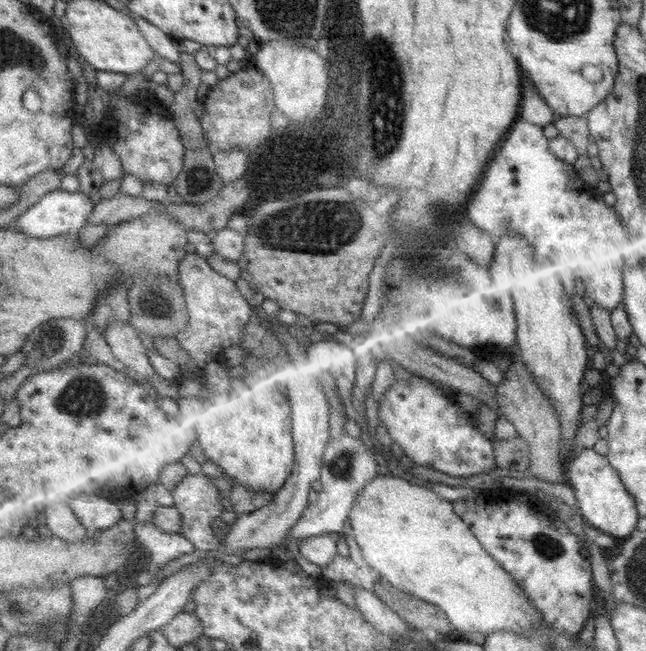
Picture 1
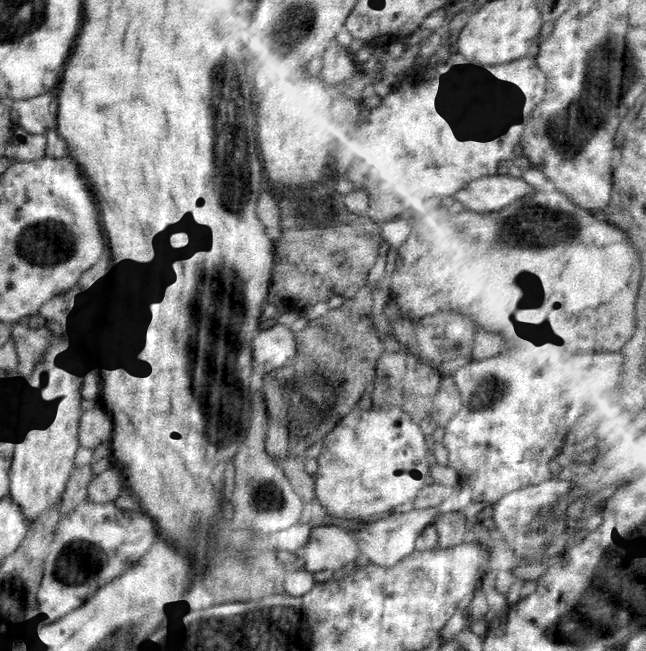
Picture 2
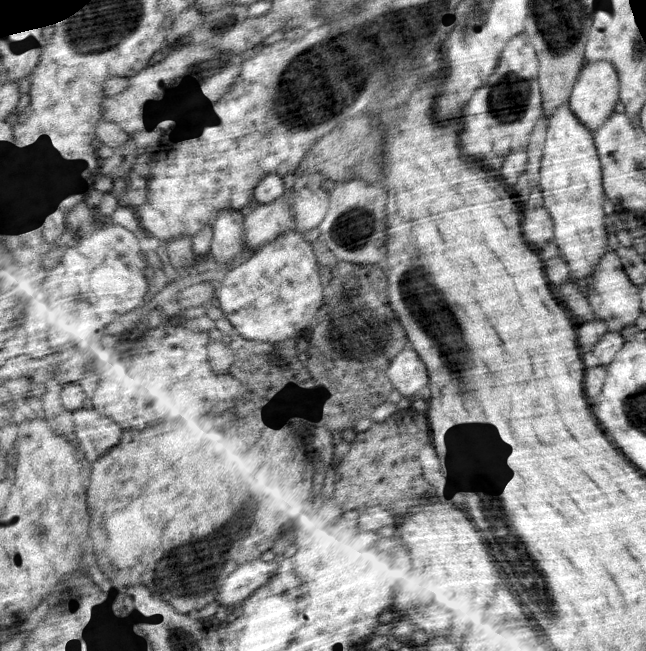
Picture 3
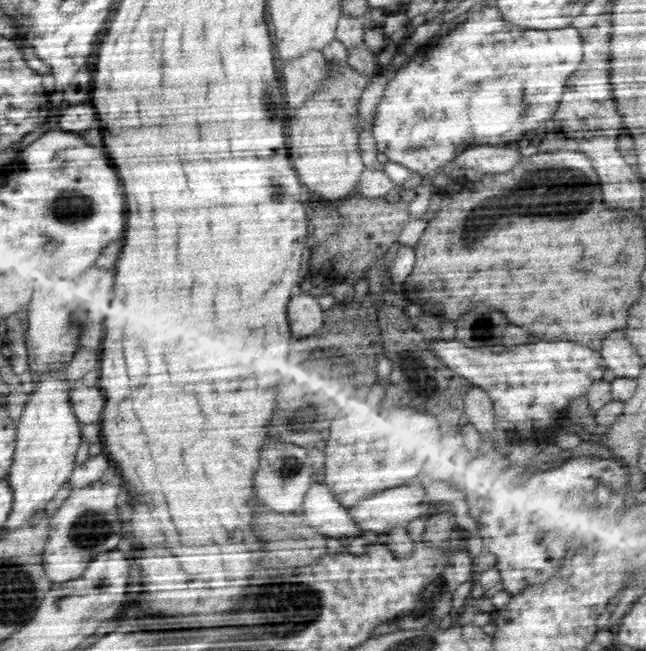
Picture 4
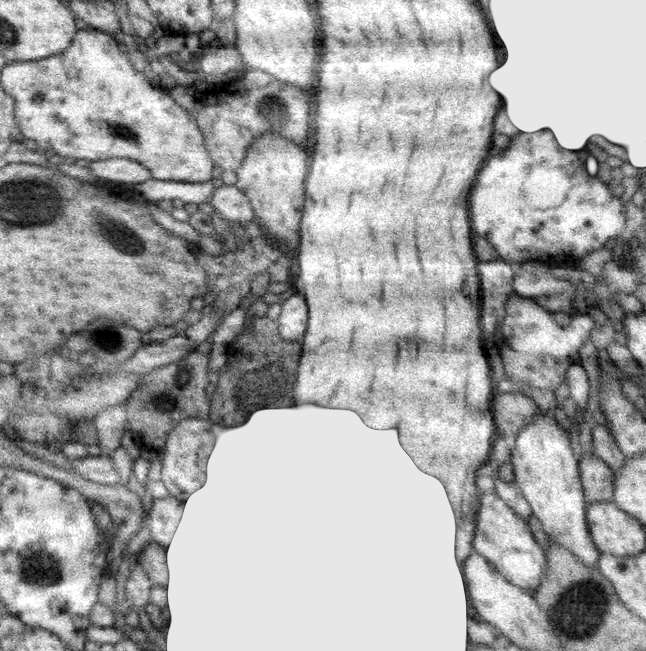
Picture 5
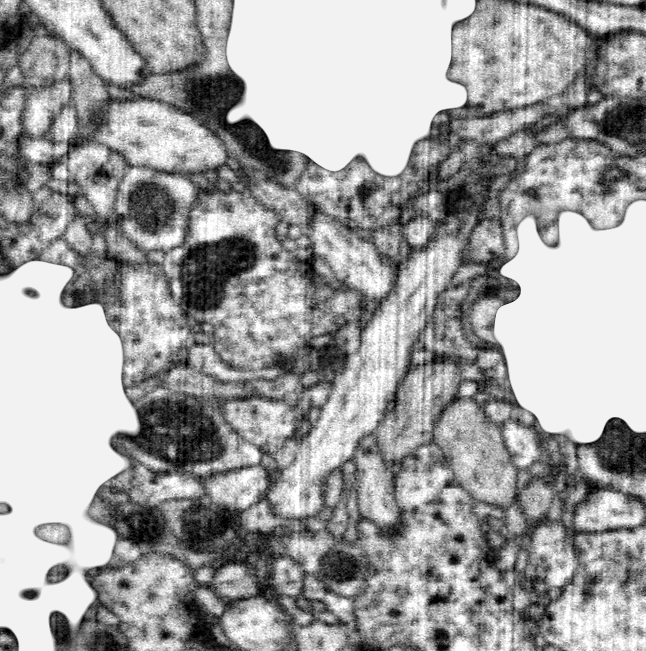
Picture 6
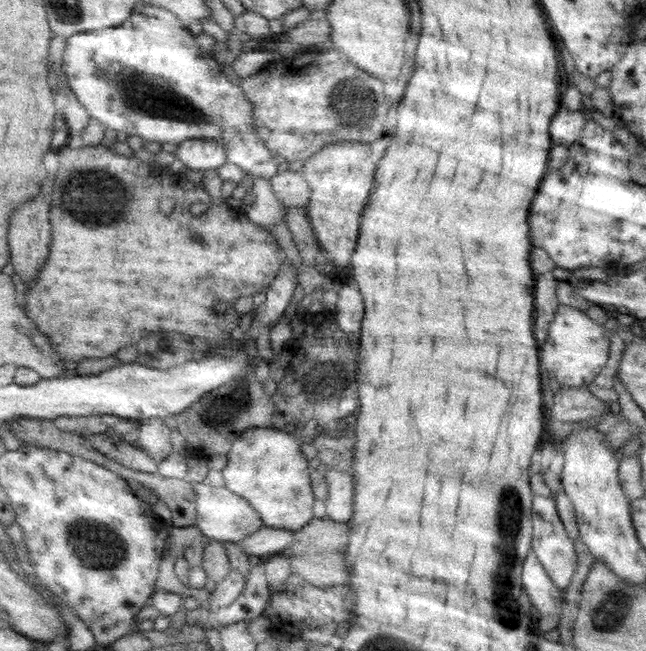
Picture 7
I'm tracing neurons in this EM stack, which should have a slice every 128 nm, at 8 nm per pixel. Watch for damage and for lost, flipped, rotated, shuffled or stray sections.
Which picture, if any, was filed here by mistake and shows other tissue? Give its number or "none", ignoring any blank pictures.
6

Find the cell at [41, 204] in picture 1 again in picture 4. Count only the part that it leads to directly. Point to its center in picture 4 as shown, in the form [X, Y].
[495, 160]

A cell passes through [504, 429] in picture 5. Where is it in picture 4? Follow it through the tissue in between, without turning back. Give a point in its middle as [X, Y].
[87, 401]

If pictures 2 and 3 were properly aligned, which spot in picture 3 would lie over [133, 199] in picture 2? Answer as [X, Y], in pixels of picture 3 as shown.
[591, 480]

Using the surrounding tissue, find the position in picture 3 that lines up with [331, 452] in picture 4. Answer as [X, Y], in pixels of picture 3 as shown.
[309, 264]

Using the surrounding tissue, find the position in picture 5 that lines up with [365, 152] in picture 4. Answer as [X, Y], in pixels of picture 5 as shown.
[228, 165]

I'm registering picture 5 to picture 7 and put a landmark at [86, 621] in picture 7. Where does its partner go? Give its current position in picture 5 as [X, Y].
[29, 647]

